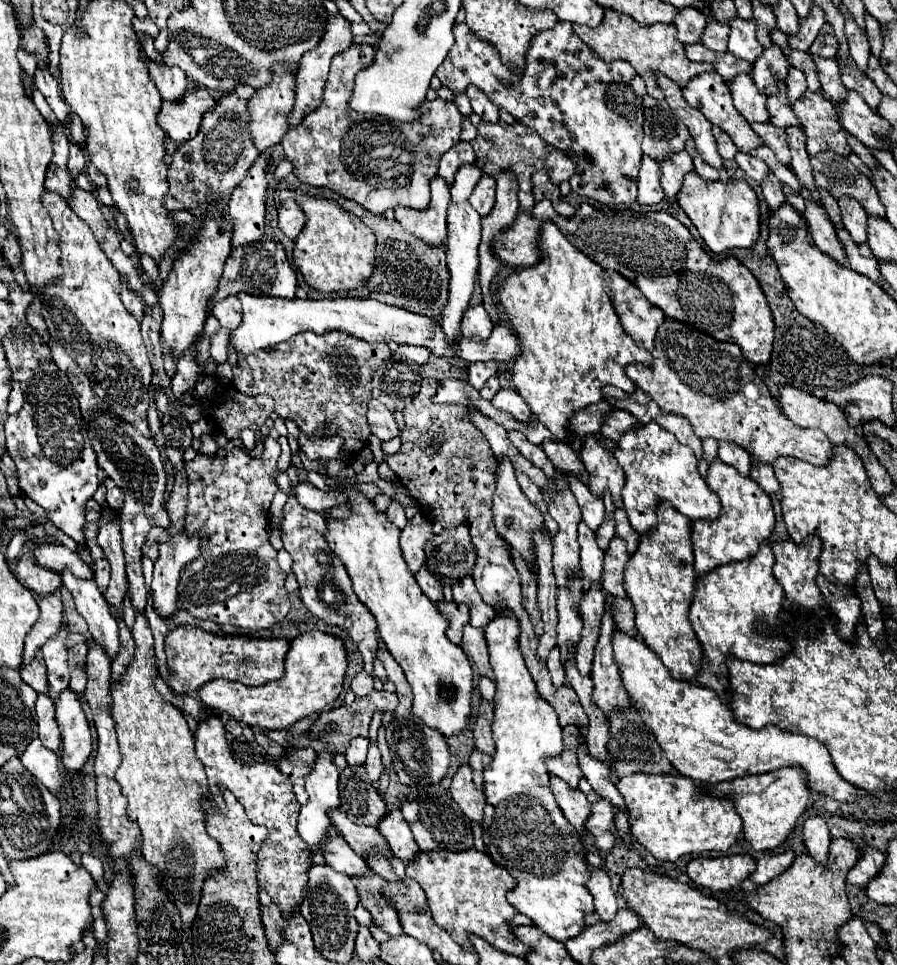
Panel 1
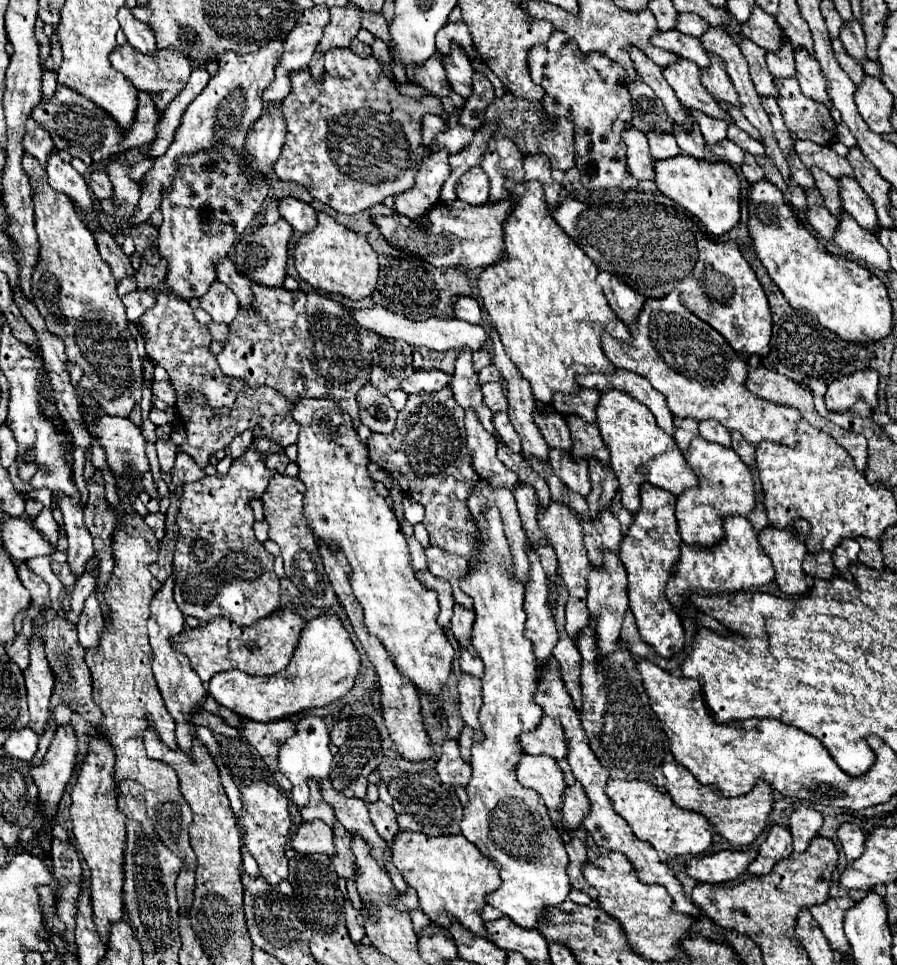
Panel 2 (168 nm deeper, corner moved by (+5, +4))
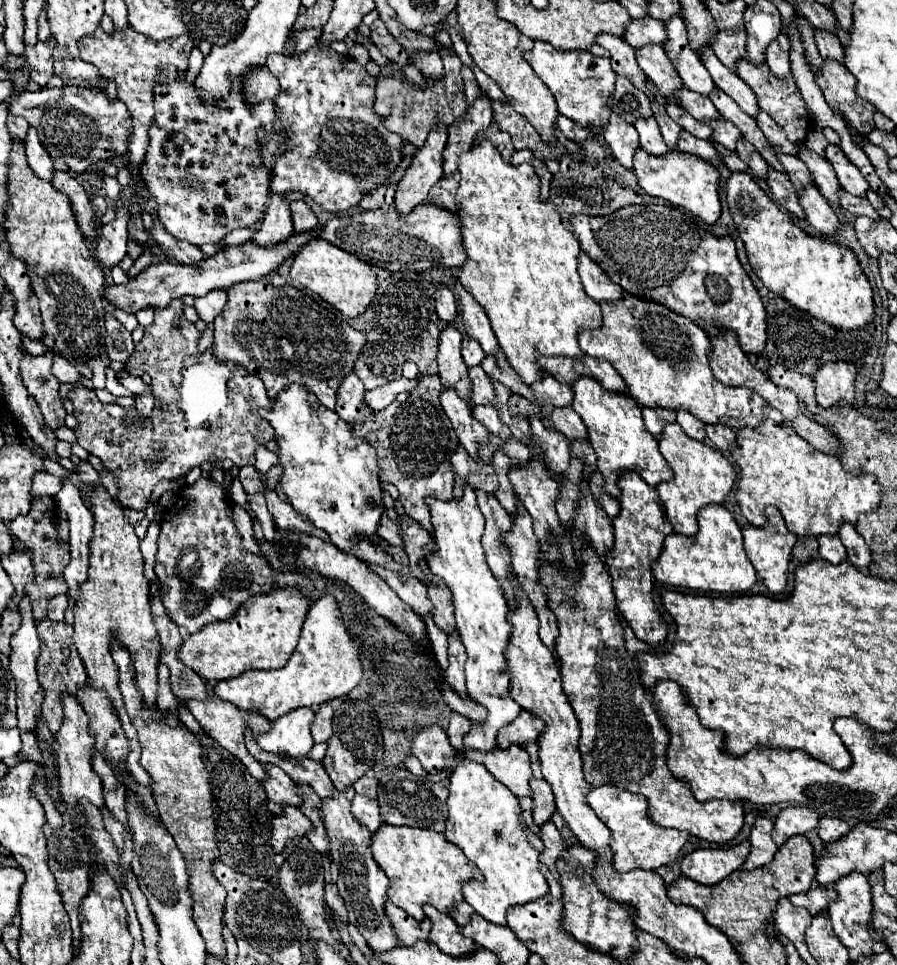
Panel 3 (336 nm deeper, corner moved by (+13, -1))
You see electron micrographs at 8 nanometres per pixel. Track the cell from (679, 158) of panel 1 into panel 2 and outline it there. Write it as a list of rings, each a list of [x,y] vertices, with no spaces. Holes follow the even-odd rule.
[[[648,132],[648,142],[650,142],[650,156],[652,156],[654,162],[680,154],[680,148],[678,148],[678,144],[676,144],[672,134]]]

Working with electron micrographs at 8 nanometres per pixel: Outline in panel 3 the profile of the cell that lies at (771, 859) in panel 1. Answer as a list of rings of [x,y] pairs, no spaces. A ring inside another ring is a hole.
[[[758,817],[752,825],[750,831],[750,855],[746,857],[742,869],[754,869],[754,867],[762,867],[766,863],[770,863],[774,859],[774,853],[778,851],[776,843],[772,841],[772,821],[768,817]]]

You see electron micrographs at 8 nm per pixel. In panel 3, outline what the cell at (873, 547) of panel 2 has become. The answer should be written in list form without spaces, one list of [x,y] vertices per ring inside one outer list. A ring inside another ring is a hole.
[[[840,525],[838,535],[840,535],[840,539],[842,539],[844,547],[846,547],[848,561],[858,569],[866,567],[870,563],[870,549],[868,549],[866,541],[856,533],[854,525]]]

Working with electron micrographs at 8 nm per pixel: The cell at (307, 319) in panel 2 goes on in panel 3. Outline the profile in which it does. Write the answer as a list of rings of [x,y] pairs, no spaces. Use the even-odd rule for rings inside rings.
[[[268,279],[260,281],[246,281],[246,283],[236,283],[228,293],[228,303],[222,309],[222,313],[214,319],[214,355],[218,359],[228,359],[238,365],[242,365],[248,373],[256,375],[262,379],[266,385],[268,397],[274,399],[286,385],[290,383],[300,383],[308,387],[322,405],[328,409],[334,409],[336,405],[336,391],[348,373],[352,373],[354,363],[366,343],[366,337],[362,331],[352,329],[338,311],[332,307],[324,307],[322,303],[314,301],[312,297],[304,295],[300,289],[292,285],[282,285],[274,287]]]

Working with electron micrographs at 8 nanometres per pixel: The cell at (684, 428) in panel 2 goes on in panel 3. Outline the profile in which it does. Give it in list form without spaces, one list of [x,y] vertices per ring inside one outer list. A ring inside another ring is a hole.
[[[644,407],[642,413],[644,413],[646,427],[648,427],[650,433],[656,435],[656,437],[660,437],[664,425],[676,421],[676,413],[674,413],[672,409],[648,409],[648,407]]]

